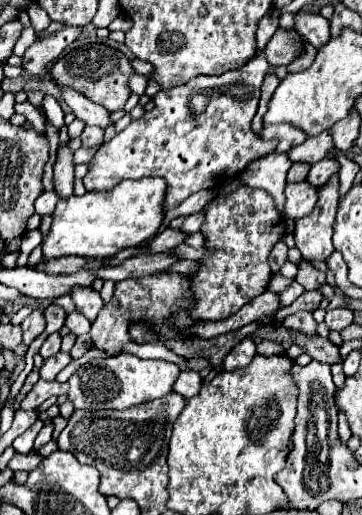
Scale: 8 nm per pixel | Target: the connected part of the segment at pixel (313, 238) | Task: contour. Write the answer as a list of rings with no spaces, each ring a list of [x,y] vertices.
[[[338,174],[318,192],[318,208],[314,214],[296,222],[296,248],[306,260],[326,260],[332,252],[332,224],[338,210]]]

